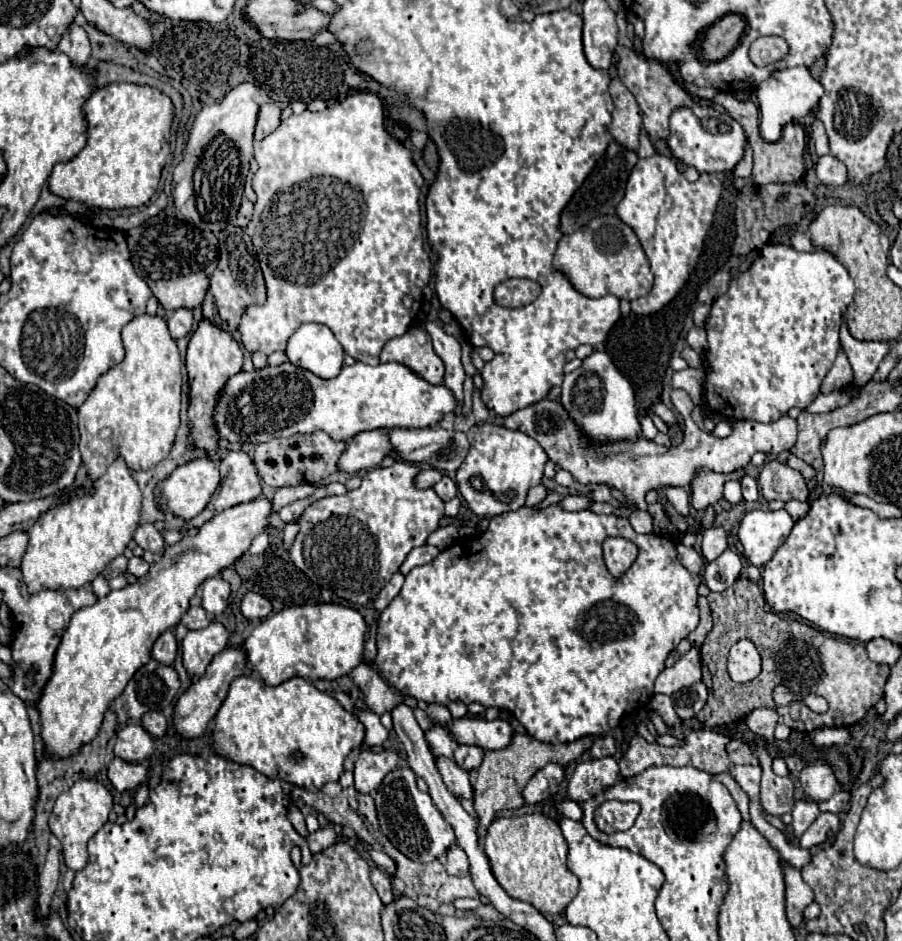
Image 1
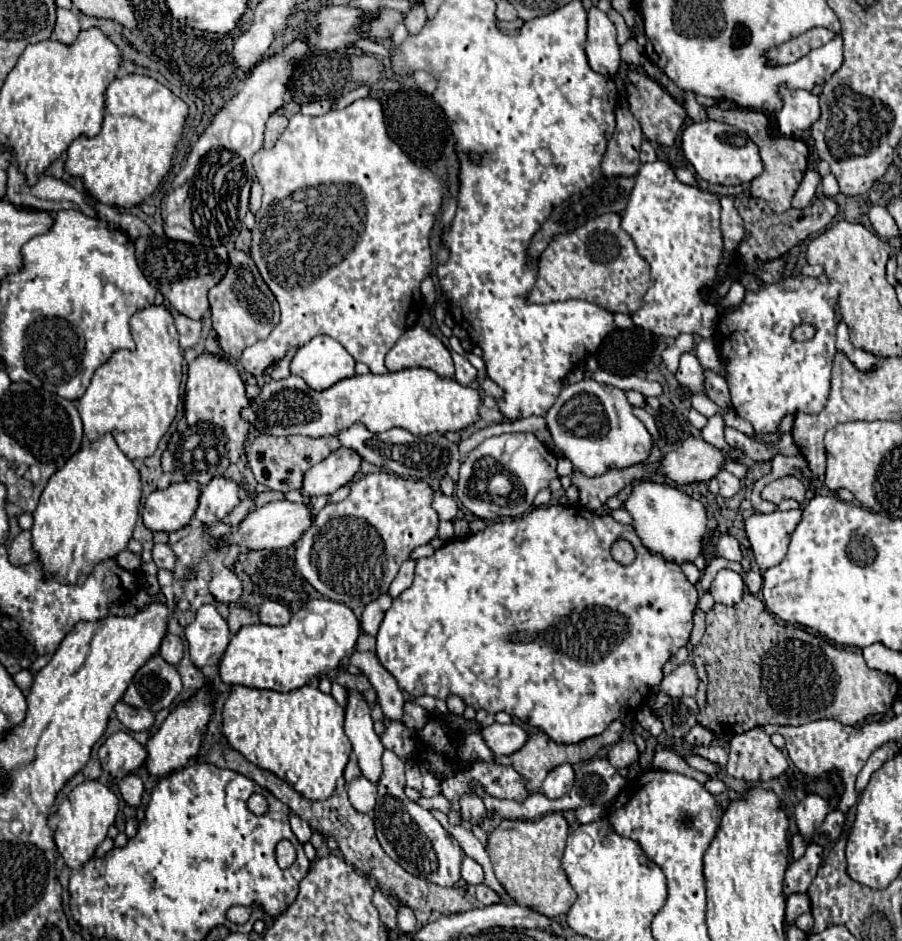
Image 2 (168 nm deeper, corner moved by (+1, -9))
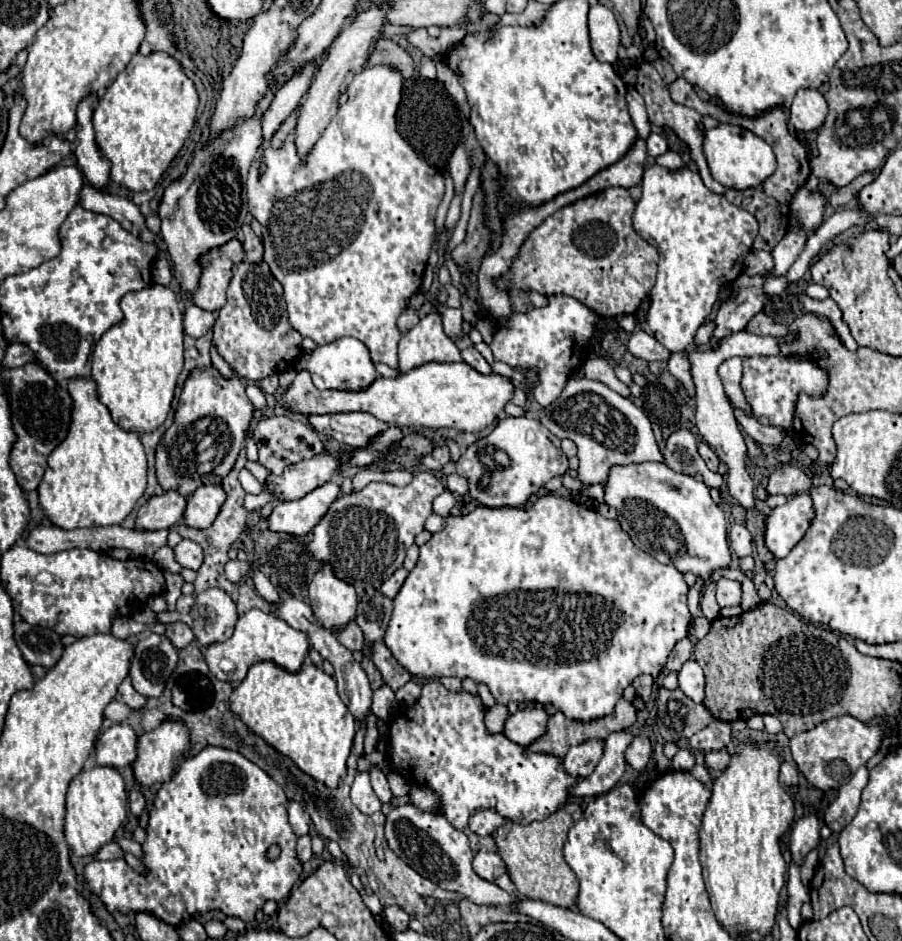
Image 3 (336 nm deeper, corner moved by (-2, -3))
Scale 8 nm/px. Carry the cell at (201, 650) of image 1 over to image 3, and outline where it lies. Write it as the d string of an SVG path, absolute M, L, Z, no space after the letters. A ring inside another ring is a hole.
M207 589L195 597L195 605L187 614L176 610L156 614L158 622L169 624L176 621L187 623L201 647L221 643L233 635L237 623L237 609L231 597L221 589Z

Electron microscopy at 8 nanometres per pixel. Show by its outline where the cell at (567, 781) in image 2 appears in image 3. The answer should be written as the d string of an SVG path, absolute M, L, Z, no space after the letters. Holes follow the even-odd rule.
M585 741L575 745L563 757L563 769L571 777L587 777L597 767L603 755L603 741Z

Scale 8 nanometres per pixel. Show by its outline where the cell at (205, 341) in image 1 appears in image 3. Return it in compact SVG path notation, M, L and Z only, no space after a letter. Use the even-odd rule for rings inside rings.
M213 365L191 371L179 397L175 425L163 435L157 447L157 479L161 487L165 491L177 489L187 497L199 485L221 483L233 469L247 439L253 411L241 379L227 379Z

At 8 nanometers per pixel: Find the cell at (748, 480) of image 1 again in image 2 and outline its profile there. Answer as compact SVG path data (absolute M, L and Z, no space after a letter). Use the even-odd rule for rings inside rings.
M724 469L719 472L716 479L719 483L719 494L724 498L731 498L740 490L740 479Z

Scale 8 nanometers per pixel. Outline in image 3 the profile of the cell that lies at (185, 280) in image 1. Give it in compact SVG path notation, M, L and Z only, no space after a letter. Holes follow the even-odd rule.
M237 239L201 255L201 277L197 289L191 293L191 303L205 311L221 309L225 305L225 289L231 281L233 267L237 267L243 257L245 253Z

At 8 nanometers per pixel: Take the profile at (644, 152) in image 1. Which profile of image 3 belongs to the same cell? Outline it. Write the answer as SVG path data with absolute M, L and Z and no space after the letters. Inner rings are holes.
M651 133L649 139L647 139L647 153L653 159L663 155L663 153L667 153L667 141L665 141L665 137L659 135L659 133Z

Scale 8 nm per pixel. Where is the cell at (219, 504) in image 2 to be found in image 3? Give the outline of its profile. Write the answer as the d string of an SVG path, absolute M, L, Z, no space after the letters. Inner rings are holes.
M209 483L201 485L193 495L189 495L187 509L185 509L185 523L197 529L209 527L213 519L217 517L217 511L221 511L227 495L221 483Z

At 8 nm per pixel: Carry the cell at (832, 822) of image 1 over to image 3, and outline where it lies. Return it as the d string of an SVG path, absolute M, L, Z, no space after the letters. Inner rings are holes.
M861 767L851 777L851 781L839 789L837 799L827 807L823 819L825 819L825 825L833 833L839 833L855 817L855 813L859 809L859 801L861 801L861 791L865 789L867 781L869 781L869 771L867 771L867 767Z

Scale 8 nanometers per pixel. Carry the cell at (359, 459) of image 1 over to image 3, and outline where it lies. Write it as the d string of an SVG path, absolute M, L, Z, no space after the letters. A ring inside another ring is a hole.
M321 453L313 459L287 467L281 477L269 475L267 483L279 499L293 501L325 485L337 475L341 475L341 471L337 471L337 457L331 453Z

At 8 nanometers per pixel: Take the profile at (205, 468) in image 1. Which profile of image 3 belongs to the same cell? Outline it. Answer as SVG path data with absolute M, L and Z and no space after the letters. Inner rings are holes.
M165 491L163 495L153 495L145 505L141 505L137 513L137 529L155 531L155 529L169 529L183 519L187 499L177 491Z

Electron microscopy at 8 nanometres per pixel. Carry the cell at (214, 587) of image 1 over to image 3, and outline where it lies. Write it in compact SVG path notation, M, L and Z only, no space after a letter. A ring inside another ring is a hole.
M227 561L225 563L225 577L231 583L239 583L245 573L249 573L249 563L245 561Z

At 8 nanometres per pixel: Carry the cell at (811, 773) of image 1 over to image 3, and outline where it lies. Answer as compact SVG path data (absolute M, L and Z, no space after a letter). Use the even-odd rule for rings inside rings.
M815 813L801 817L793 825L791 841L789 841L793 861L797 861L801 865L803 859L807 857L807 853L819 845L819 829L821 827L823 827L823 821Z

